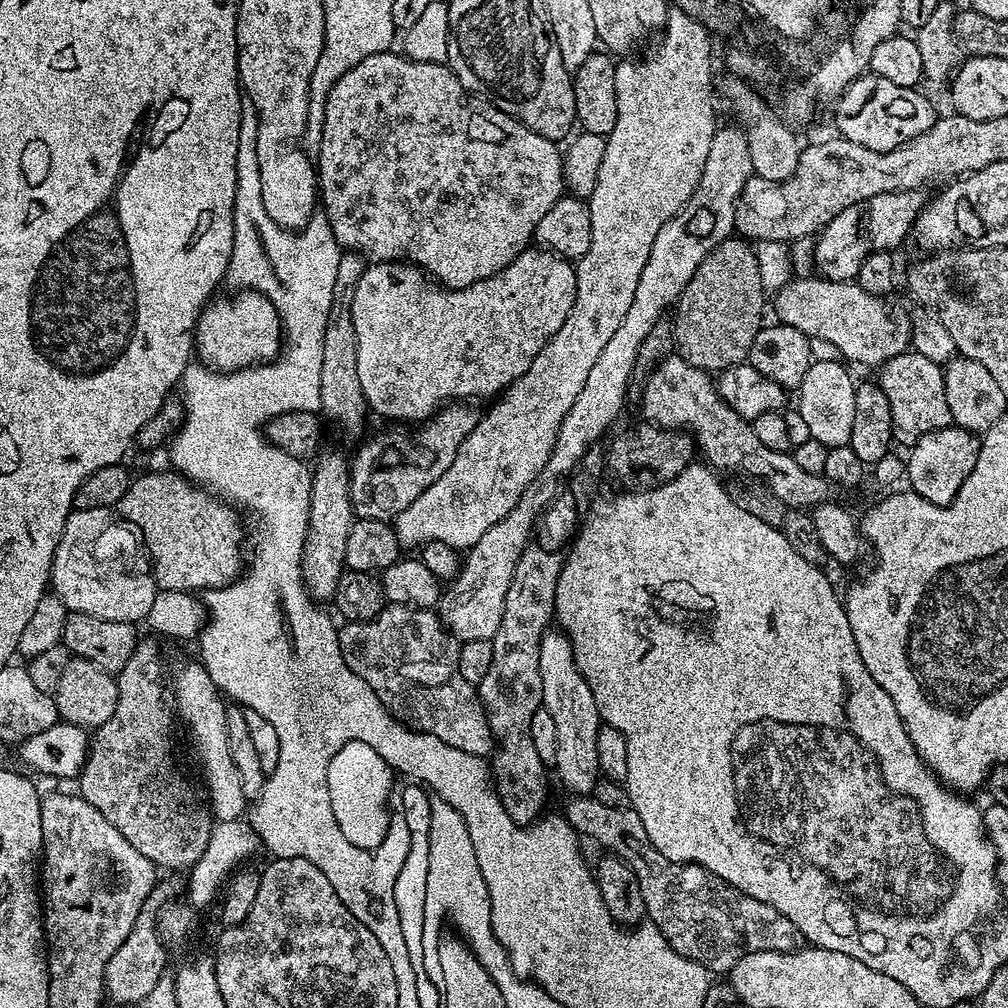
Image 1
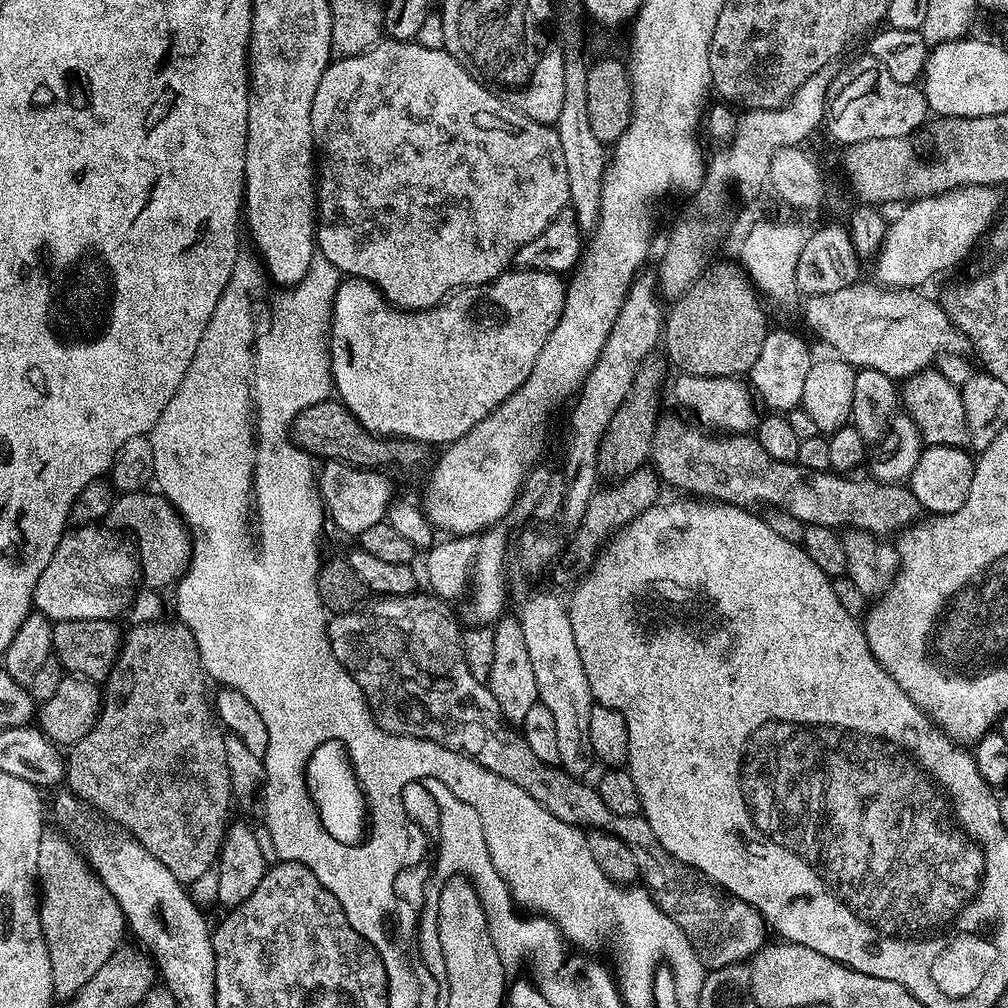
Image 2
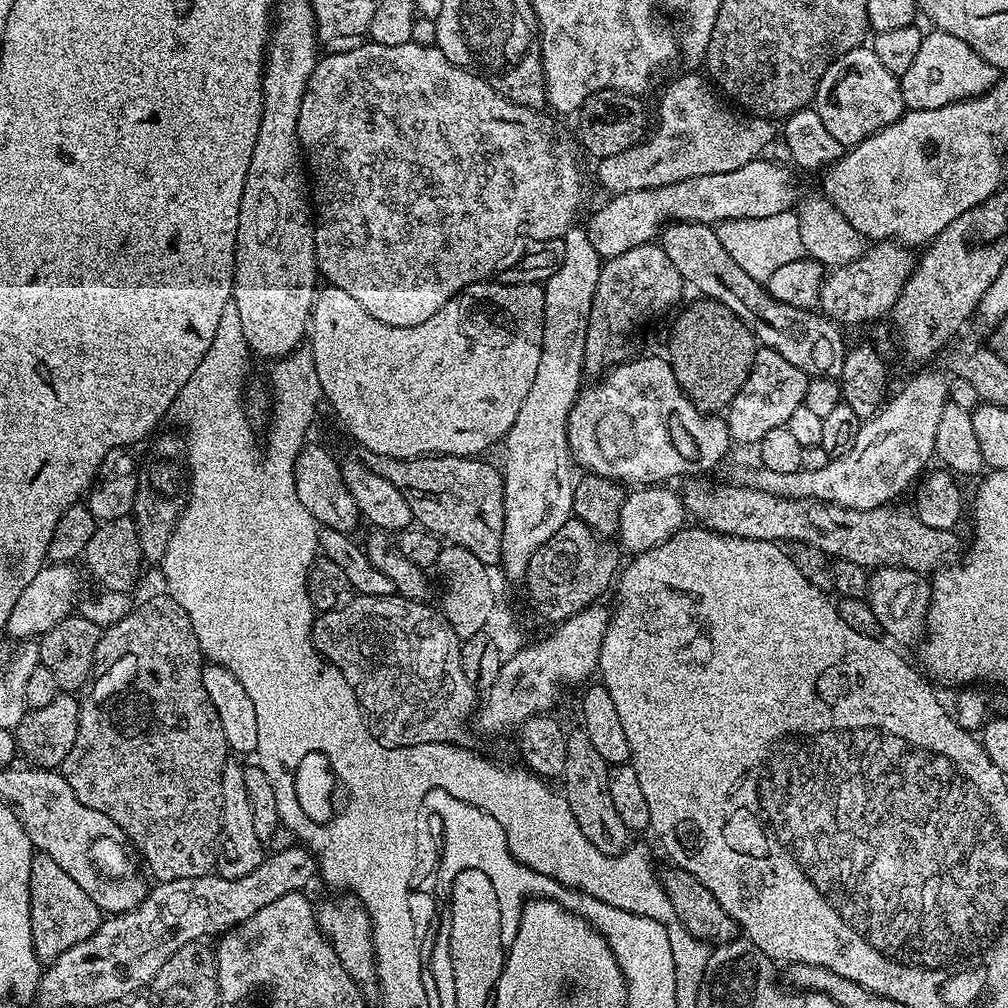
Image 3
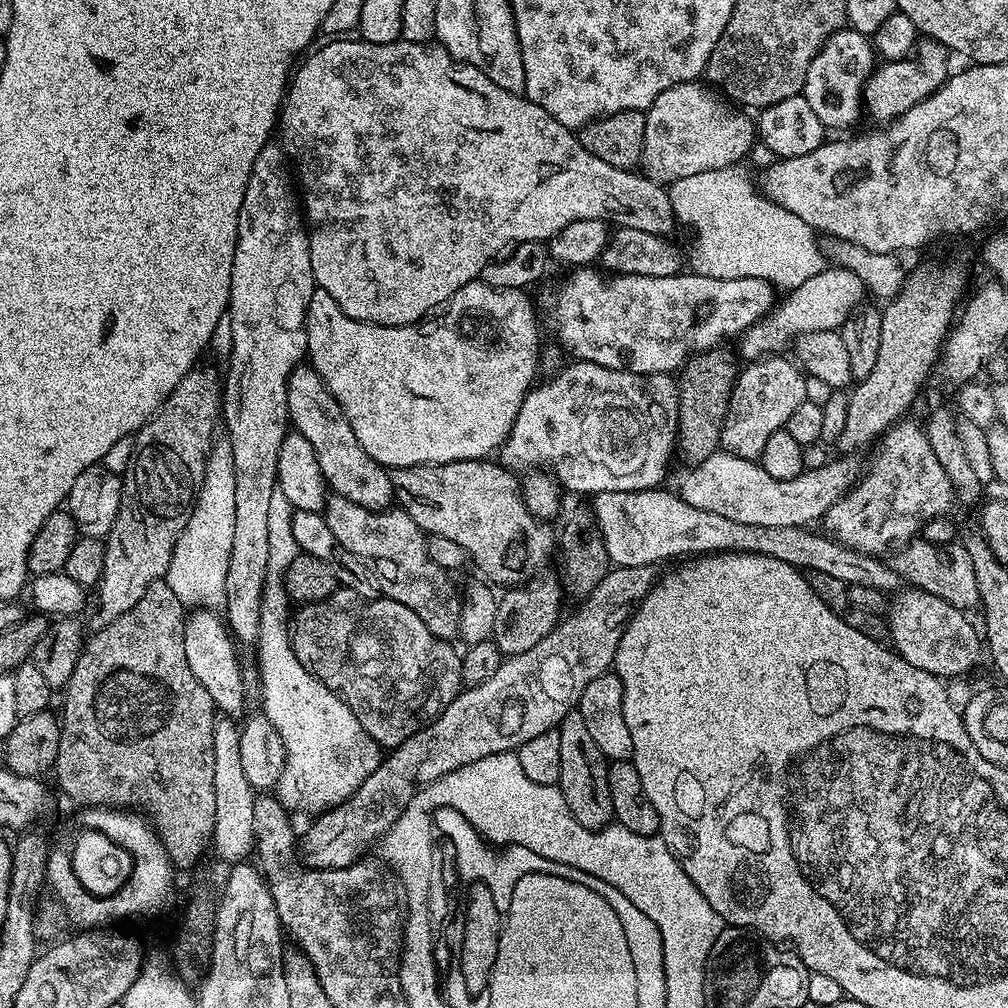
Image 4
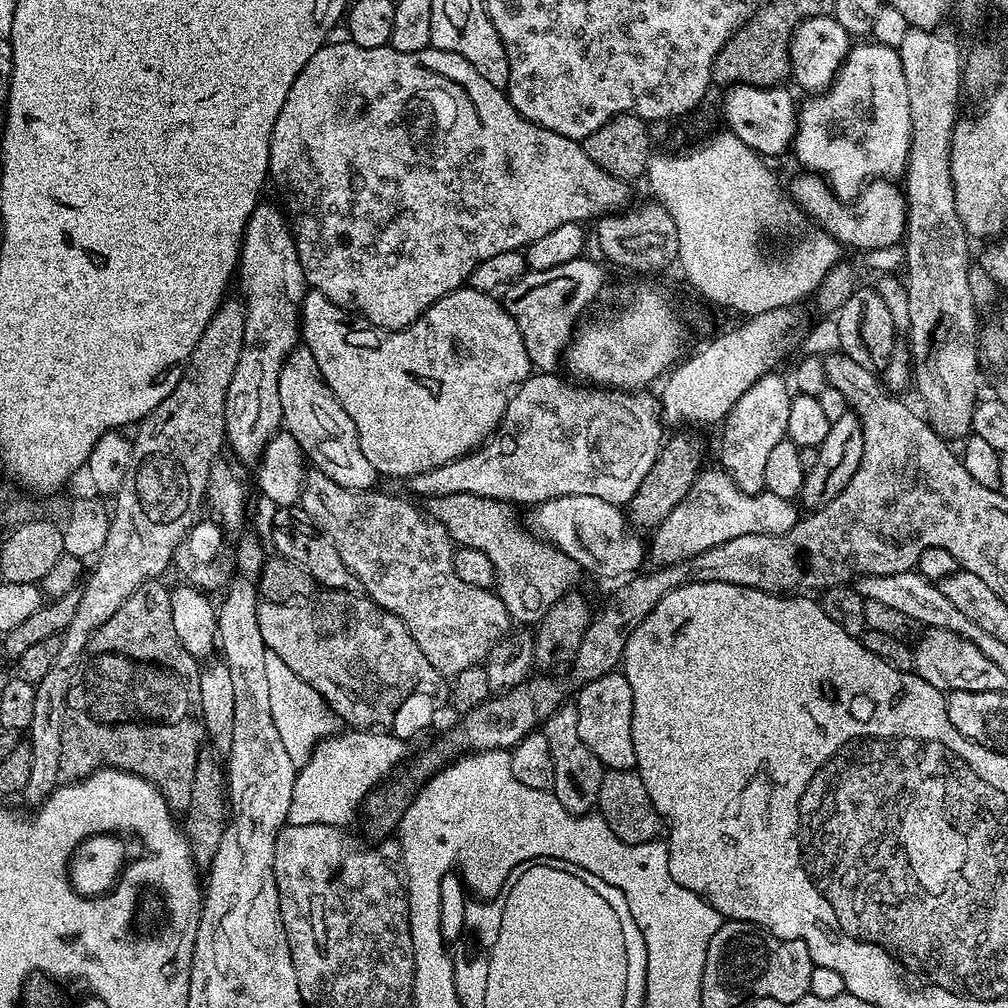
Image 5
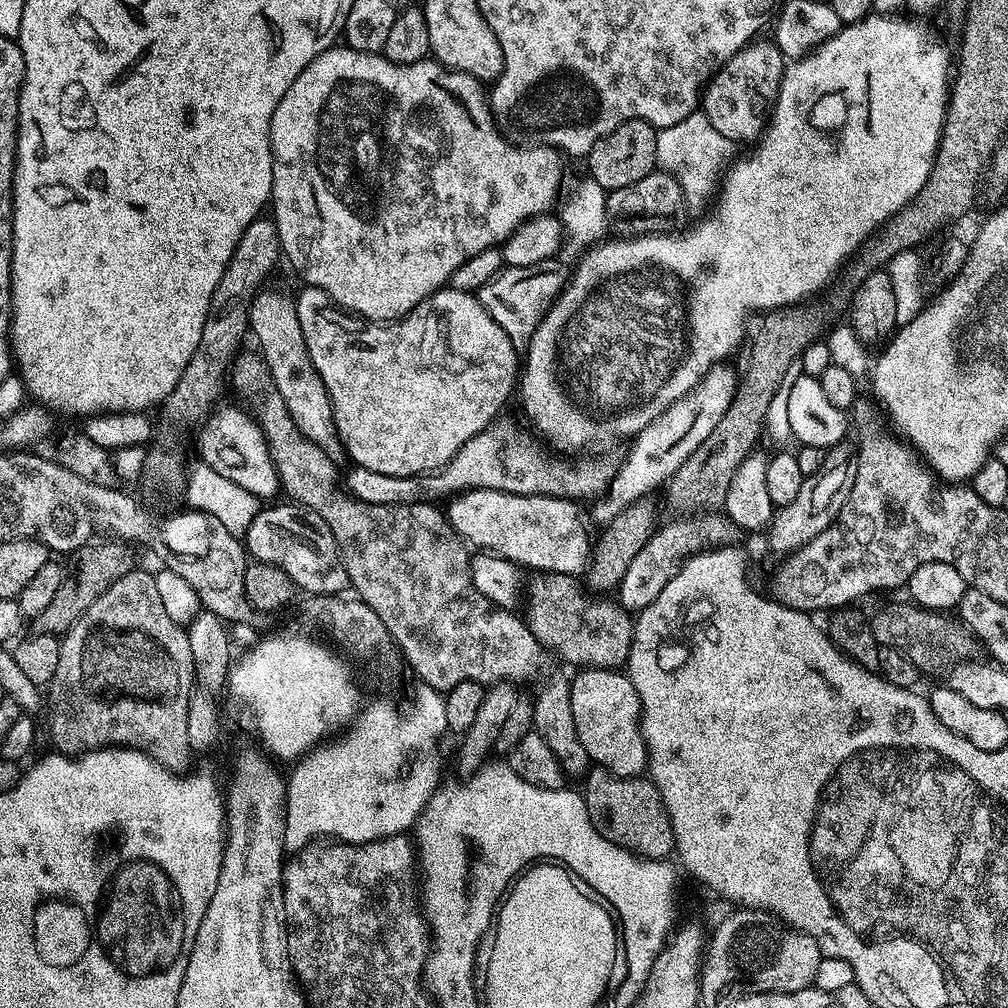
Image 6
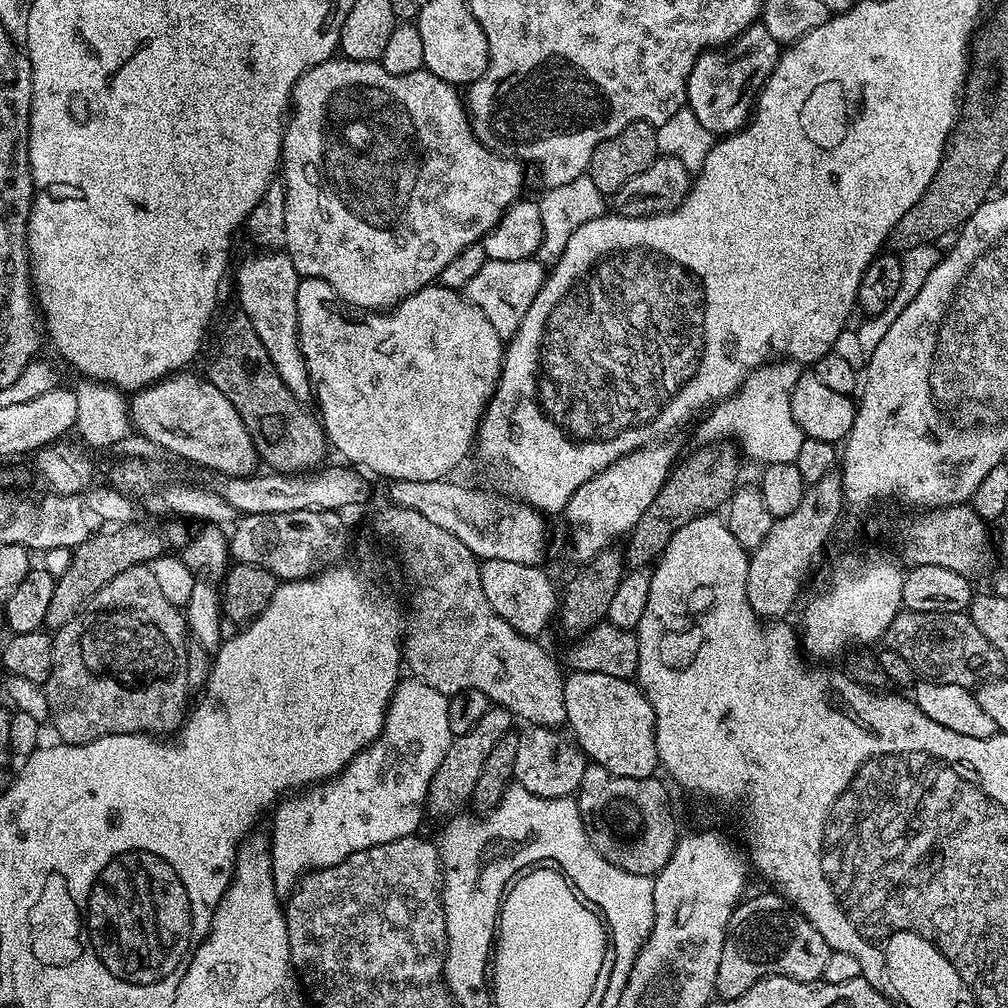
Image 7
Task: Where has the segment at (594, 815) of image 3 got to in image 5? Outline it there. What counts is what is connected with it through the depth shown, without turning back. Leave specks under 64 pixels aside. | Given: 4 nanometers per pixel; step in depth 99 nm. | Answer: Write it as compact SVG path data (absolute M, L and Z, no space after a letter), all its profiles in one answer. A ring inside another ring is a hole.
M561 703L554 714L544 721L542 731L546 742L550 742L550 758L554 758L554 786L550 789L552 795L558 798L558 802L562 802L562 806L566 806L566 810L570 810L570 814L589 815L598 805L598 790L602 790L602 778L606 769L602 762L598 762L598 758L594 758L590 746L586 746L578 734L578 710L575 703Z

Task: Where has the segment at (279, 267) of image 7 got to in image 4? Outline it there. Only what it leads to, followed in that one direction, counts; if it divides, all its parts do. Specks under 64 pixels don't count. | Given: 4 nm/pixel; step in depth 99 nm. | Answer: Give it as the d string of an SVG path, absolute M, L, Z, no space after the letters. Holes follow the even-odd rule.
M298 366L290 374L288 379L288 418L291 427L300 432L302 438L306 438L310 442L310 446L314 446L318 466L324 475L324 483L335 495L350 498L350 502L375 512L379 512L393 503L394 491L389 469L382 467L378 462L374 462L374 458L370 458L370 454L366 454L366 450L362 450L358 438L354 438L354 430L346 418L342 406L338 406L334 394L330 394L328 384L322 382L322 378L316 373L316 369L311 366Z

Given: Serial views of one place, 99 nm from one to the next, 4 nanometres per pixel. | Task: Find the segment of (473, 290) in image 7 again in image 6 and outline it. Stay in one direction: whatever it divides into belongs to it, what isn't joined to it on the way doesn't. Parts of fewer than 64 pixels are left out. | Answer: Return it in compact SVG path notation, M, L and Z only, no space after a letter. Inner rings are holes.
M553 258L534 266L505 267L494 279L486 282L486 286L480 288L480 305L490 314L490 318L494 318L494 322L498 322L498 326L502 326L502 330L506 330L506 338L510 338L517 350L527 349L544 315L568 283L570 272L564 269L563 263L563 259Z

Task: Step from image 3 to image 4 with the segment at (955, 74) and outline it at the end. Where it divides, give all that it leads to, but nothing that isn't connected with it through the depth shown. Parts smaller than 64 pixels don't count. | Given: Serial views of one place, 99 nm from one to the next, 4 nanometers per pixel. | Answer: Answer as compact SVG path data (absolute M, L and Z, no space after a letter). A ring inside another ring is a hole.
M921 39L918 44L917 58L906 60L889 60L881 63L868 77L868 83L864 85L862 104L865 109L872 111L872 116L880 122L888 122L898 116L904 116L910 106L922 102L927 96L938 91L946 83L950 75L948 59L950 53L944 45L937 40Z

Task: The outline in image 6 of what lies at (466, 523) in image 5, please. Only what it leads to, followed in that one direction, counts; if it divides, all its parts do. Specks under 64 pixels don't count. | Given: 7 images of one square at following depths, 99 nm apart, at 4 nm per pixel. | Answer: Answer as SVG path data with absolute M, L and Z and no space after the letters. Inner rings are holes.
M549 572L533 577L532 585L526 588L526 623L541 649L550 648L558 652L566 663L580 664L576 666L584 668L620 670L627 665L634 627L627 608L600 594L584 596L585 585L574 576Z

